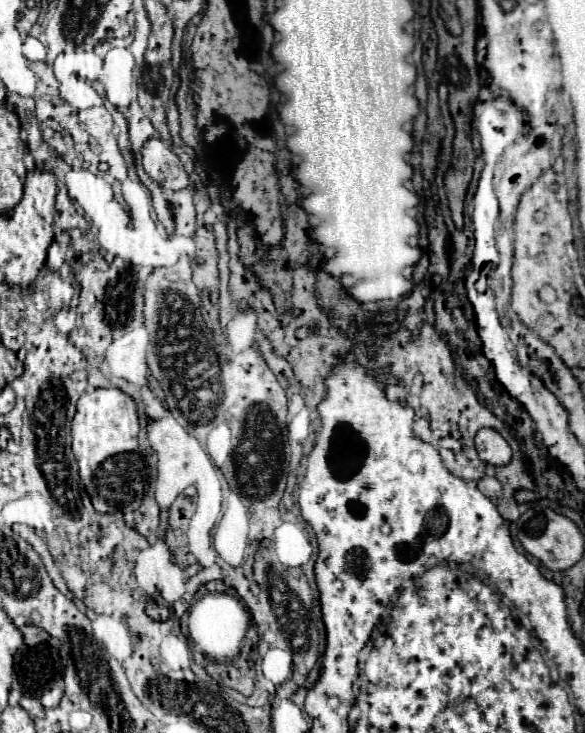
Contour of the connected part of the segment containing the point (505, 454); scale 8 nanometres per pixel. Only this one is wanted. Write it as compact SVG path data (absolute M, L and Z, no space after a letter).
M481 429L475 437L475 449L479 453L479 459L487 465L503 467L511 461L511 447L505 443L505 439L493 431L493 429Z

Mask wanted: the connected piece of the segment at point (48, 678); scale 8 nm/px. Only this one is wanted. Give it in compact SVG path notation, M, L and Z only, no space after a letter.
M25 625L25 627L21 627L21 633L23 633L23 645L19 647L19 651L13 657L15 659L15 673L17 673L17 679L23 687L23 693L27 697L41 697L61 677L59 651L51 645L53 637L47 631L43 631L41 627Z

